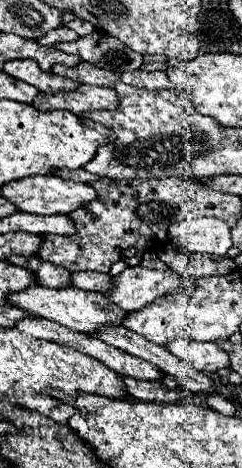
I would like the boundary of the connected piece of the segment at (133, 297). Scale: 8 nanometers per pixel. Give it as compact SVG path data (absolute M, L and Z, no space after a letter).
M126 267L120 275L112 277L112 289L106 291L104 297L112 299L112 303L124 311L138 311L174 291L182 283L186 283L186 277L172 271Z

